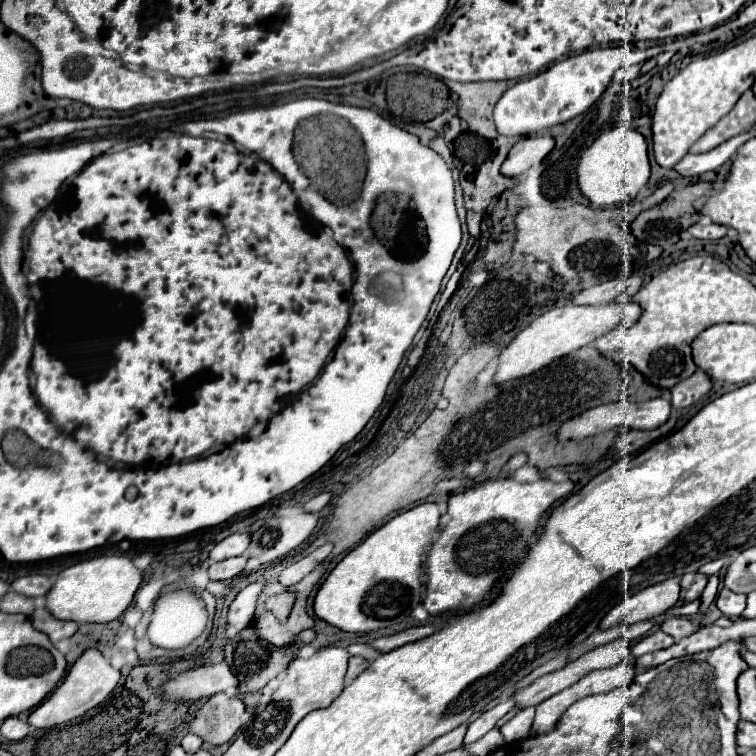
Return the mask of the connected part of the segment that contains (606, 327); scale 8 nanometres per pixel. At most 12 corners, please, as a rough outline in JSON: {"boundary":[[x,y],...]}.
{"boundary":[[633,300],[567,304],[533,320],[501,352],[495,384],[529,376],[593,344]]}

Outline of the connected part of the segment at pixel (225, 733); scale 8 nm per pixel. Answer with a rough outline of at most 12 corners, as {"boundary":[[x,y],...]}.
{"boundary":[[211,696],[189,730],[227,744],[245,712],[237,696]]}

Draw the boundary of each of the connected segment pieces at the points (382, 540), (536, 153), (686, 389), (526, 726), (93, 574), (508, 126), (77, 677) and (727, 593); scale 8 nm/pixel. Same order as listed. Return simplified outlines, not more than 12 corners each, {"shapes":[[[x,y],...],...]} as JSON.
{"shapes":[[[419,504],[327,576],[315,614],[345,632],[403,622],[439,526]],[[551,136],[521,138],[501,164],[503,176],[519,176],[555,146]],[[703,370],[671,388],[673,408],[699,402],[713,388]],[[535,707],[523,708],[501,726],[505,742],[529,736]],[[125,556],[59,572],[45,596],[59,620],[111,622],[143,580]],[[627,46],[585,50],[517,82],[493,112],[497,132],[527,136],[583,114]],[[87,648],[29,716],[49,728],[83,716],[117,686],[115,670]],[[723,588],[715,600],[723,616],[741,616],[745,594]]]}

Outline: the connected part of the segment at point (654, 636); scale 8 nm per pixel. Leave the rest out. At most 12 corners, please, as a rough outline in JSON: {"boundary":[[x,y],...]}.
{"boundary":[[653,628],[633,648],[633,656],[669,648],[675,640]]}

